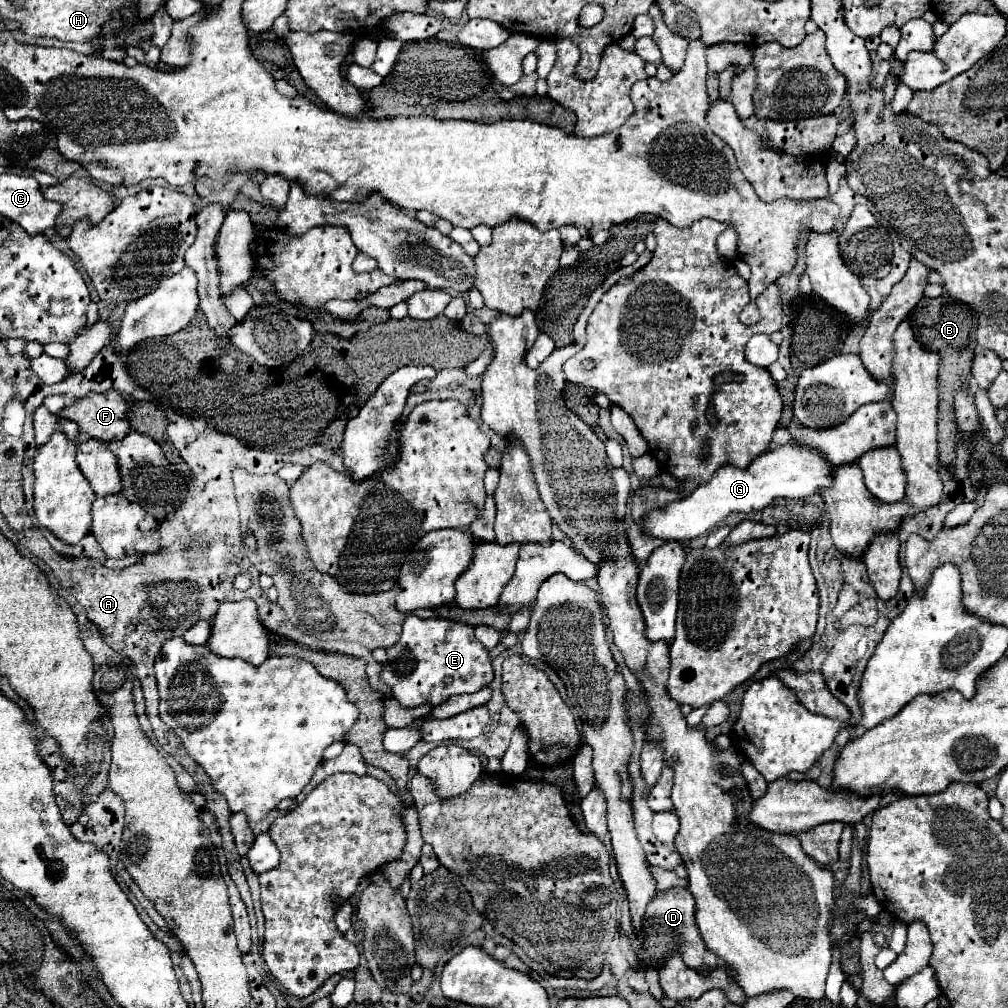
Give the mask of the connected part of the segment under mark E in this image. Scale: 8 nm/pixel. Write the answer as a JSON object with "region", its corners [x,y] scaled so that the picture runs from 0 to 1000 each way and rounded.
{"region":[[[414,610],[402,612],[398,634],[384,644],[378,674],[388,680],[390,691],[402,699],[412,701],[418,697],[436,699],[453,688],[471,688],[489,674],[485,646],[471,634],[469,622],[445,614],[418,614]]]}

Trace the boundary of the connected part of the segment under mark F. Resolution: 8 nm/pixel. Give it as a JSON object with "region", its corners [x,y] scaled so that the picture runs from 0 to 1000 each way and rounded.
{"region":[[[106,388],[100,392],[92,390],[82,396],[76,396],[70,404],[64,404],[59,412],[74,418],[78,422],[78,428],[86,430],[86,434],[108,439],[110,436],[122,436],[122,432],[126,432],[126,428],[130,428],[130,418],[126,414],[128,404],[130,404],[130,398],[124,392],[118,392],[116,388]]]}

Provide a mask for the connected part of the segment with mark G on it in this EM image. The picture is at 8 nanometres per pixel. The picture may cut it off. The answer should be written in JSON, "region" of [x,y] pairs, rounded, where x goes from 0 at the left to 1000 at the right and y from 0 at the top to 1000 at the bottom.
{"region":[[[789,439],[753,451],[739,465],[721,459],[713,463],[701,479],[693,481],[682,493],[642,507],[636,515],[636,527],[644,533],[654,533],[658,537],[686,537],[707,527],[711,521],[715,521],[715,517],[719,517],[727,509],[755,507],[769,493],[799,495],[811,489],[813,485],[824,479],[824,467],[820,465],[824,465],[824,461],[814,449]]]}

